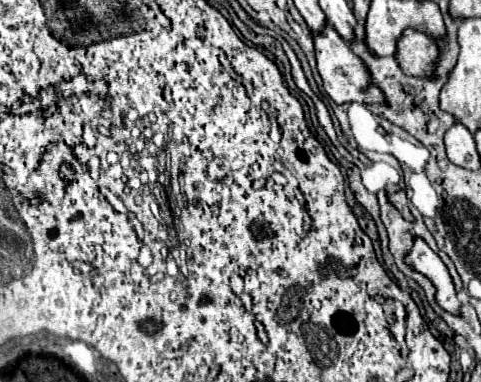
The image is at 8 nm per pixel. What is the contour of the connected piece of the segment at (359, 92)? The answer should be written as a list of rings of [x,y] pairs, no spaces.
[[[327,25],[327,29],[323,31],[323,37],[313,37],[313,39],[315,39],[315,51],[317,51],[317,69],[321,73],[325,91],[337,105],[387,103],[383,91],[373,83],[367,65],[351,51],[351,47],[339,37],[339,33],[331,25]]]

